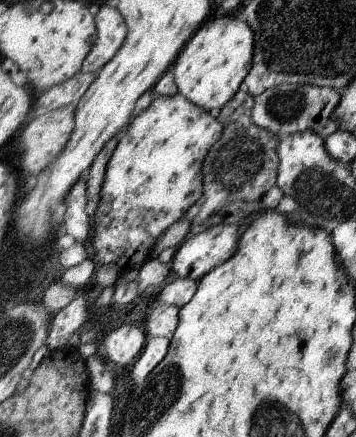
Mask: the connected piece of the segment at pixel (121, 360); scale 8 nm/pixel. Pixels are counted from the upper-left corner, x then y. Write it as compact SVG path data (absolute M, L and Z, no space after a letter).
M122 325L107 333L101 340L105 356L115 364L131 364L145 346L145 332L131 325Z

